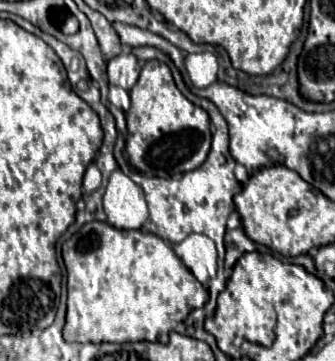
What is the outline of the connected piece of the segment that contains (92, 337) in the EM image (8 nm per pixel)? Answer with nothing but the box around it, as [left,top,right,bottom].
[62,221,208,343]

